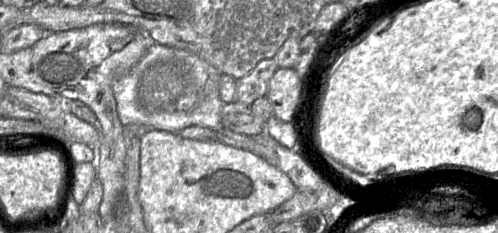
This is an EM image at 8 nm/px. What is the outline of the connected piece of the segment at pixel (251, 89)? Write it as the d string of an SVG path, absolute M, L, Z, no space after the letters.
M274 58L260 61L245 76L236 79L236 102L251 105L257 98L266 96L269 81L278 69Z

